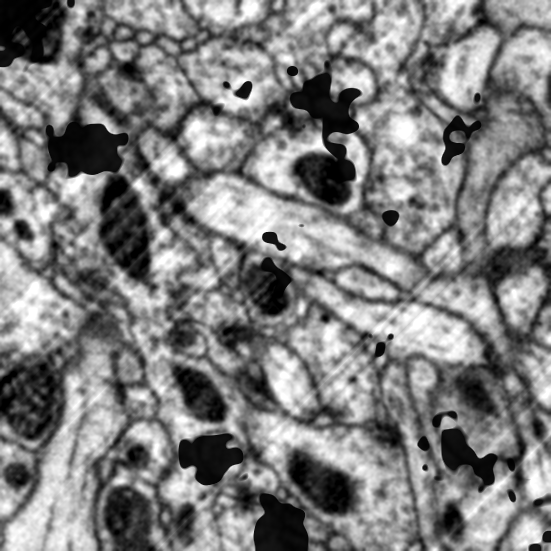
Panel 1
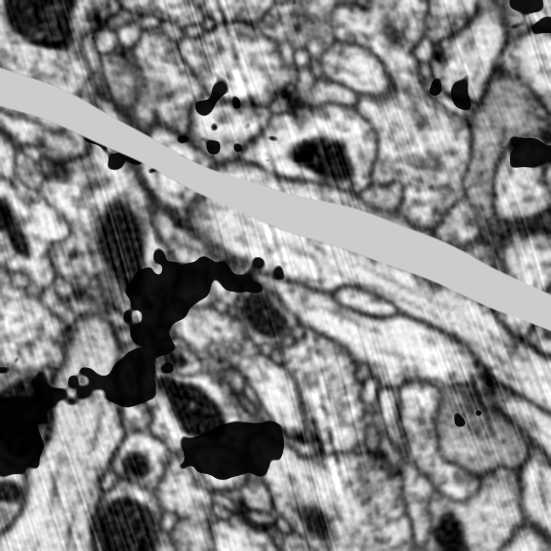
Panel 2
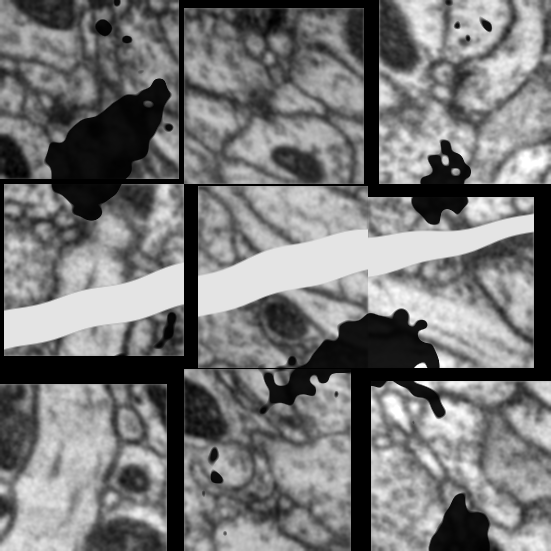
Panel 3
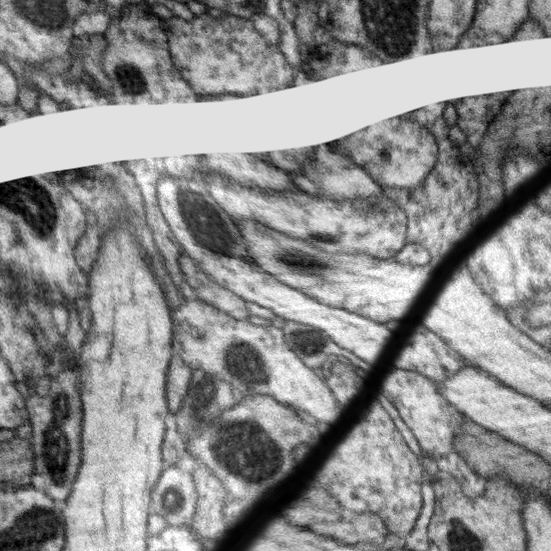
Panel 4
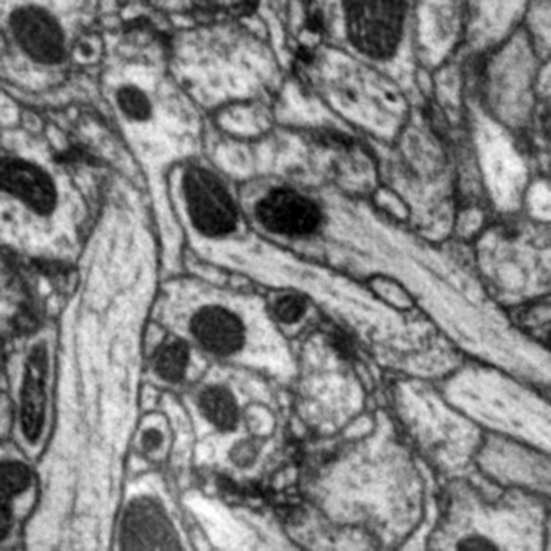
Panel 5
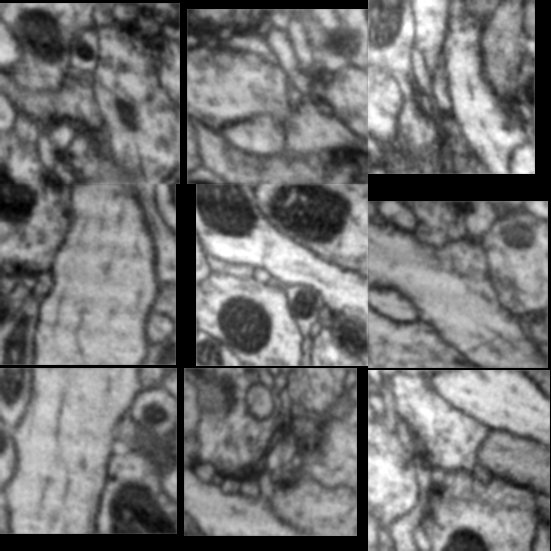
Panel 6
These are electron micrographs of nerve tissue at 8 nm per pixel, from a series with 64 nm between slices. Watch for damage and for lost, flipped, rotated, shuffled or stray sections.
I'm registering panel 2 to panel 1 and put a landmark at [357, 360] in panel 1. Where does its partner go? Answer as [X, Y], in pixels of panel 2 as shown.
[349, 381]

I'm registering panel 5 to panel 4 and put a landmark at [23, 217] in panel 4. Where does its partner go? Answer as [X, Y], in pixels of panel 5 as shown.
[24, 205]

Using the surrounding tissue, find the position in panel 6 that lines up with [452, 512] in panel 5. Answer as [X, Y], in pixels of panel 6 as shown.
[441, 501]

